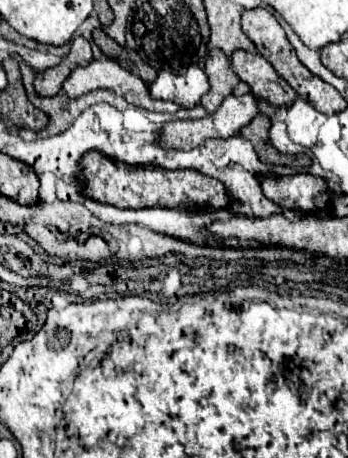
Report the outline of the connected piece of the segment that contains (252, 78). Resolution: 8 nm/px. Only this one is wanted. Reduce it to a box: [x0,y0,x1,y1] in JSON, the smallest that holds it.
[229,49,297,107]

